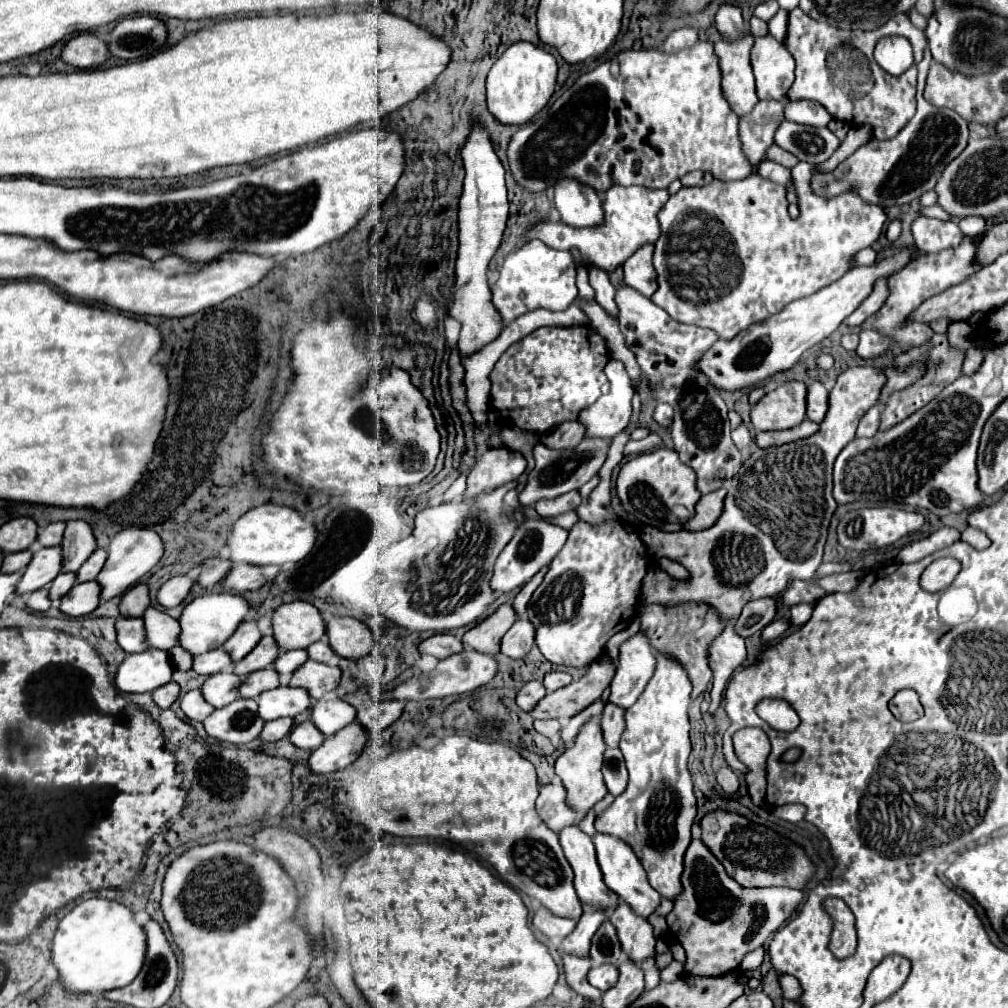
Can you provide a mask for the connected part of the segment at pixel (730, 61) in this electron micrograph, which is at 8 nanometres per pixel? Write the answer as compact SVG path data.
M749 29L739 41L721 39L719 43L715 43L715 53L723 71L723 95L739 117L751 113L751 109L759 101L755 95L755 79L749 59L753 43L755 37Z

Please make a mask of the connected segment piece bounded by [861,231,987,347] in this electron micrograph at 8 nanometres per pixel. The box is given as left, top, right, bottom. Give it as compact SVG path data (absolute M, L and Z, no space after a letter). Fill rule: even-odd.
M987 231L975 235L975 237L965 237L961 241L959 247L955 249L945 249L939 251L935 255L921 255L915 261L911 261L911 265L907 265L895 275L891 275L887 279L887 287L889 287L889 297L885 301L885 305L871 315L867 321L861 323L861 329L879 329L879 333L883 333L883 337L891 337L893 345L923 345L933 337L933 329L929 327L929 323L919 323L919 321L909 321L909 313L913 313L913 309L917 309L927 297L933 297L935 293L945 291L951 285L959 285L965 279L969 279L973 273L977 273L979 269L983 269L983 263L977 259L977 247L981 243L981 239L985 237Z

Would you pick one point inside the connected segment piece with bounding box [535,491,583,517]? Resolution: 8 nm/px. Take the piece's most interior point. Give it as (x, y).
(563, 503)

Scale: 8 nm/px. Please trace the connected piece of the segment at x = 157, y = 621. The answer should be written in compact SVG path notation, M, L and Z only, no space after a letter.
M149 607L143 615L143 621L145 621L147 643L151 647L169 651L171 647L177 645L177 637L181 633L181 627L171 615L167 615L165 611L159 611L155 607Z

